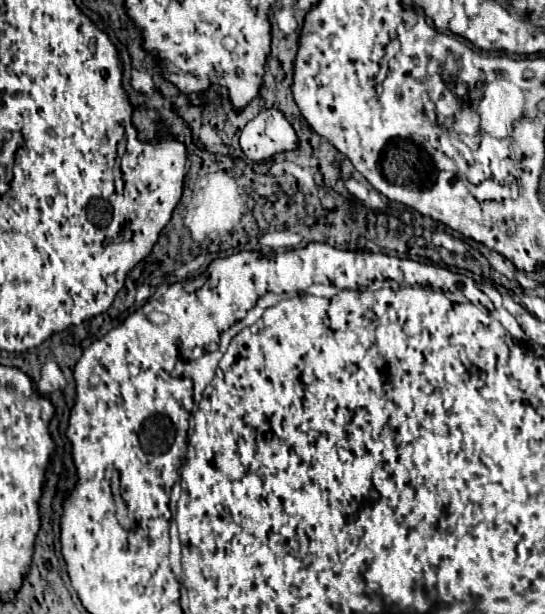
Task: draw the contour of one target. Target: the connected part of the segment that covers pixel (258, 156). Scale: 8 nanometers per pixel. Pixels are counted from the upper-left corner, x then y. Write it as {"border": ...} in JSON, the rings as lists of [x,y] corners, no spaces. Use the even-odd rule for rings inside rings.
{"border":[[[261,110],[241,132],[239,144],[243,154],[253,162],[267,162],[275,154],[297,148],[297,134],[283,112]]]}

